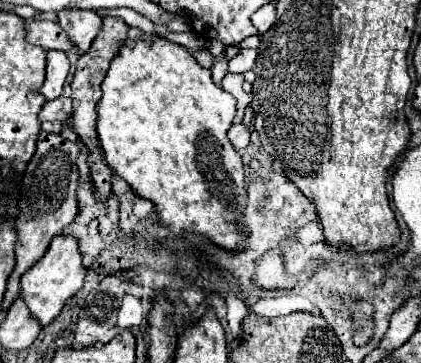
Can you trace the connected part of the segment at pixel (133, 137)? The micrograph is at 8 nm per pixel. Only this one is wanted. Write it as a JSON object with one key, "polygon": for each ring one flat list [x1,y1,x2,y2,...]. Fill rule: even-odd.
{"polygon":[[145,36,137,38,137,40,125,40,119,48,119,54,111,60,111,66,107,70,107,76,101,84,101,90,103,90,103,96,97,104,97,136,99,136,99,142,101,142,101,148,105,152,105,160,107,164,125,180,129,182,129,186,141,196,141,198,147,198,151,202,155,202,157,206,157,212,159,212,159,220,161,224,165,224,167,228,171,228,173,234,181,234,181,232,197,232,197,234,205,234,207,238,211,238,215,244,219,244,221,248,225,250,241,250,245,246,245,234,241,230,237,230,235,222,237,218,241,216,241,212,245,210,245,204,247,204,247,192,245,192,245,174,241,170,241,156,237,156,237,152,233,150,231,142,227,140,227,130,231,128,233,124,233,116,235,116,235,106,237,106,237,100,225,92,219,84,213,82,211,78,211,72,207,68,203,68,195,56,183,48,181,44,175,44,163,36,151,36,151,44,147,44]]}

